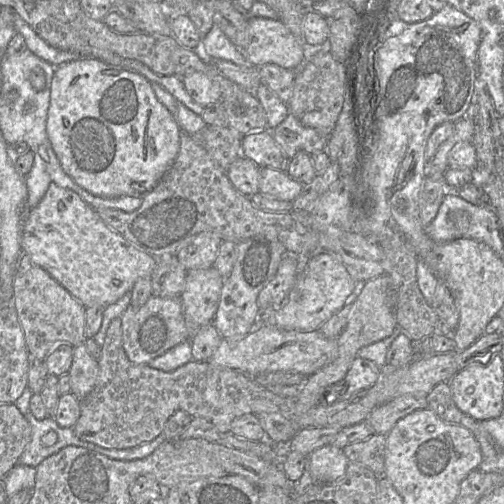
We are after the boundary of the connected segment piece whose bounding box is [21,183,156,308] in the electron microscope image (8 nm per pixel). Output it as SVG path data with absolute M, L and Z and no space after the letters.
M51 183L44 197L33 207L21 237L23 255L48 272L83 306L103 306L117 302L130 293L141 277L150 277L156 258L136 248L120 234L110 229L96 210L77 193Z

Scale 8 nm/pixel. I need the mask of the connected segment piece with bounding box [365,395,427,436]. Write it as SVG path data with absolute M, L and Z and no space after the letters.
M403 395L378 406L365 422L374 434L386 436L400 419L425 408L427 408L426 396Z

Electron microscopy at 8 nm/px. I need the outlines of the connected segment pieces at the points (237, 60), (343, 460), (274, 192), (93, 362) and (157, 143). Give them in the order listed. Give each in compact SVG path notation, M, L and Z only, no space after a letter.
M216 24L202 37L200 50L208 60L225 60L239 66L252 65Z
M334 445L321 447L308 457L308 470L314 483L332 483L340 479L349 461L343 451Z
M260 167L259 192L281 200L293 201L303 191L304 185L291 178L285 170Z
M84 342L74 347L72 364L67 374L70 393L78 400L82 400L95 387L98 373L98 361L88 353Z
M80 57L56 67L50 84L46 132L64 172L88 192L105 198L142 198L150 192L176 159L181 128L157 99L152 83L141 74Z

